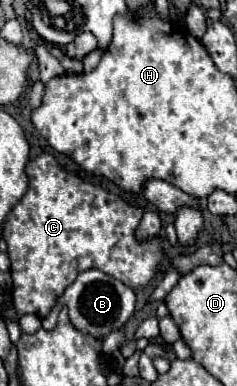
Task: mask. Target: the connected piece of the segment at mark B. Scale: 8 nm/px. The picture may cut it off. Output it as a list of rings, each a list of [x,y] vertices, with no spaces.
[[[87,269],[87,271],[79,273],[79,277],[63,291],[63,295],[59,295],[59,299],[55,301],[51,313],[43,319],[45,329],[55,327],[57,315],[59,315],[63,305],[69,307],[71,323],[77,329],[81,329],[85,333],[91,333],[93,337],[105,337],[111,331],[121,329],[127,323],[127,319],[133,315],[133,311],[135,311],[135,293],[133,293],[131,287],[117,281],[115,277],[111,277],[111,275],[107,275],[99,269]]]

